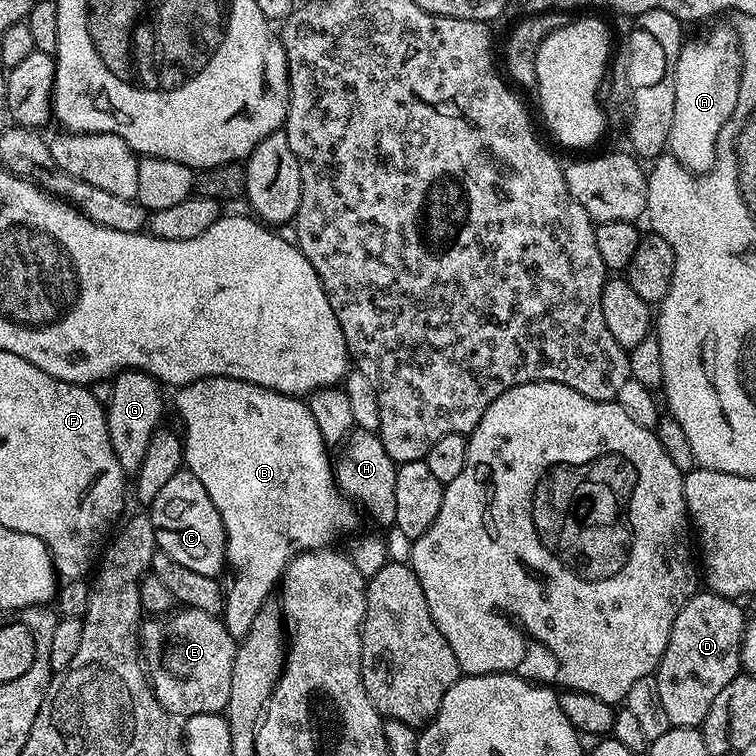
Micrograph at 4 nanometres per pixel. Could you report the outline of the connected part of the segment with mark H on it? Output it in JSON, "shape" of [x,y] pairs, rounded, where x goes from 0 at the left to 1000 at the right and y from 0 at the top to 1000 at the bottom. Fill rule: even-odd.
{"shape":[[[471,565],[451,589],[450,597],[450,608],[447,603],[442,619],[446,644],[467,665],[479,675],[481,672],[500,694],[520,697],[525,685],[521,647],[526,616],[511,598],[501,575]]]}

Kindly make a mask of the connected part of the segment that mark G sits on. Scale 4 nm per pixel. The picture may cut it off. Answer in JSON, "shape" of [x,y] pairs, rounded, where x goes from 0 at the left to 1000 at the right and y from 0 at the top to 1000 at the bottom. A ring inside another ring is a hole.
{"shape":[[[179,489],[159,493],[148,503],[148,509],[151,521],[146,521],[146,532],[140,536],[146,590],[151,595],[151,606],[156,606],[165,626],[180,627],[188,616],[188,606],[193,606],[198,579],[206,573],[206,567],[213,565],[218,515],[212,504],[198,495]]]}

